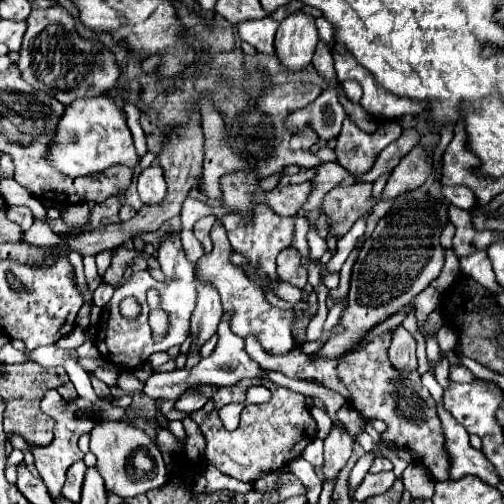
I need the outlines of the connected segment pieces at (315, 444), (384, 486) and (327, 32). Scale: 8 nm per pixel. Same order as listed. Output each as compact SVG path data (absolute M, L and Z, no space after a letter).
M313 439L307 447L305 447L305 451L301 453L307 461L311 461L313 465L321 465L323 463L323 441L319 441L319 439Z
M385 471L385 473L367 473L365 479L361 481L361 485L355 489L355 499L357 501L365 501L373 495L379 495L379 493L385 493L387 489L391 489L391 485L395 483L395 475L393 471Z
M325 17L317 19L317 29L319 29L319 37L323 43L327 43L329 47L335 43L335 25L331 25L329 21L325 21Z

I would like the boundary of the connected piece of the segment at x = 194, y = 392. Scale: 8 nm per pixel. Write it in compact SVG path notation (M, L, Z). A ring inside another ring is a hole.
M187 389L177 401L175 401L175 409L181 411L181 413L191 413L191 411L199 411L203 409L203 405L207 403L209 399L199 391L199 389Z

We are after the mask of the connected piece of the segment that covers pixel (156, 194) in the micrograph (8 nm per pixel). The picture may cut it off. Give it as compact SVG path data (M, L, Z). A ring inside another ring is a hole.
M149 167L147 171L139 173L137 189L139 189L139 197L145 205L163 203L163 199L167 195L167 185L165 185L165 179L163 179L161 167Z

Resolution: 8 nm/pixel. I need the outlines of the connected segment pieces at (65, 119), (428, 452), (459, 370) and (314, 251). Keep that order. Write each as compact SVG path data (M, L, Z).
M99 95L73 101L65 107L65 113L55 129L55 137L51 137L49 141L47 161L59 173L77 179L85 175L103 173L115 165L125 165L133 169L139 157L135 153L131 131L127 129L123 111L113 99Z
M385 333L369 341L365 349L351 351L345 355L343 363L337 365L337 375L349 389L349 405L355 407L355 411L359 411L365 419L381 419L387 425L387 431L381 437L383 441L389 441L395 447L415 455L415 459L431 471L435 481L447 481L451 461L445 449L445 435L437 417L435 401L423 387L417 371L401 375L391 365L388 357L391 340L391 334Z
M451 367L451 381L455 381L455 383L475 383L477 379L465 367Z
M311 227L309 229L309 249L311 249L311 257L313 259L319 259L325 251L327 251L327 243L325 243L325 239L317 233L317 229L315 227Z

